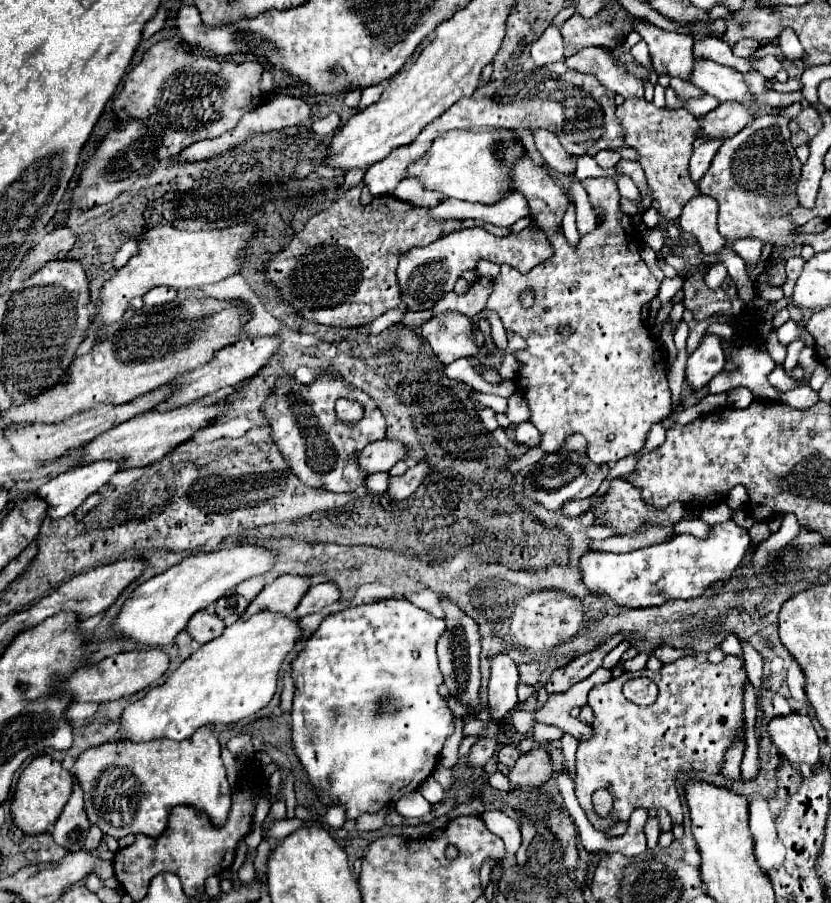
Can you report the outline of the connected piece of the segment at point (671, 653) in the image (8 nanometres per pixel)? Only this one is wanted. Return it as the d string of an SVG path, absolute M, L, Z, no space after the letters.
M665 645L665 647L659 647L655 651L655 657L661 661L661 663L673 663L681 657L687 657L687 655L695 655L693 649L675 649L671 645Z

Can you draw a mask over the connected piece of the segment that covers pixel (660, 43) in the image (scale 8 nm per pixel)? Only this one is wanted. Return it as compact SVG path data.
M637 21L635 31L647 41L657 73L687 77L693 63L693 37L663 31L649 21Z

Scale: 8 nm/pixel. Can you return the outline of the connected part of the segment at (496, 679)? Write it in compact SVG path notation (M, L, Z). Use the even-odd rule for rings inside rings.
M497 653L491 659L491 675L489 675L489 711L495 721L505 721L505 713L509 713L517 705L517 683L519 671L515 661L507 653Z

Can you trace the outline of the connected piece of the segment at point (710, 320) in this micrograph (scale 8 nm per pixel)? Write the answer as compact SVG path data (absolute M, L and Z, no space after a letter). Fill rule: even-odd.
M689 311L683 313L683 319L689 323L689 339L687 339L687 353L693 353L701 341L701 337L705 335L707 327L713 325L713 323L719 323L719 317L707 317L705 321L695 321L691 317Z

